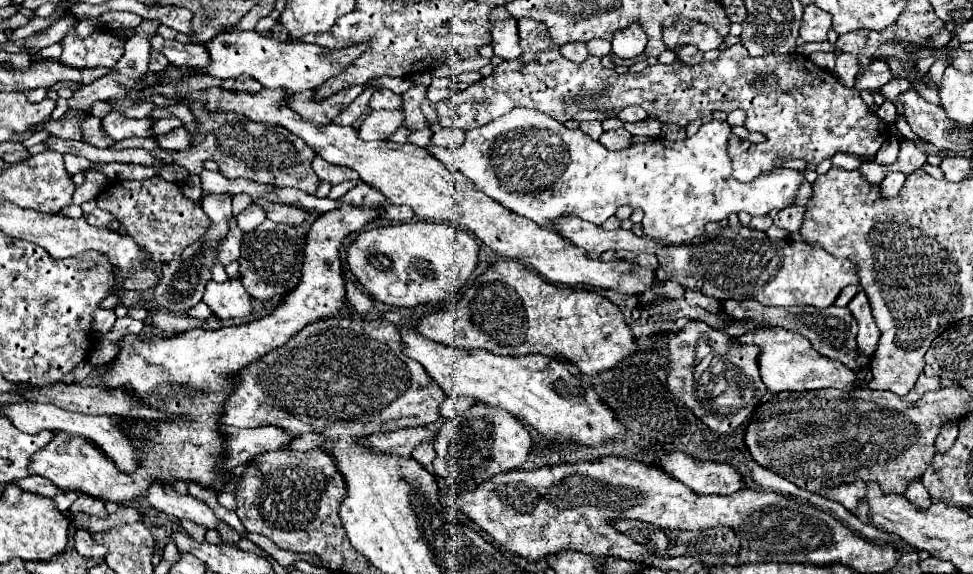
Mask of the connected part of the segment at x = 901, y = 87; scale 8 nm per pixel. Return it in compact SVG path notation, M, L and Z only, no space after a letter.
M893 79L888 84L885 84L882 86L882 88L879 88L880 94L883 96L884 99L888 99L891 101L897 109L897 117L903 117L904 116L904 109L901 104L901 102L898 99L898 95L900 93L906 92L911 88L911 83L906 79Z

